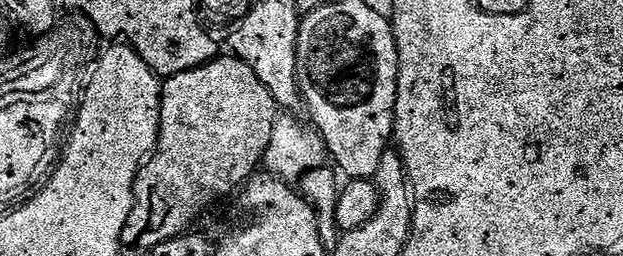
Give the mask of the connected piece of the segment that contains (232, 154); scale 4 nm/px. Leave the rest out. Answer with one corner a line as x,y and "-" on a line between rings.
215,57
200,67
169,76
162,83
161,122
174,125
180,119
218,119
214,131
222,139
222,167
226,167
226,179
222,183
234,183
241,188
247,182
242,175
250,179
246,167
250,163
258,167
263,162
280,108
243,59
222,58

